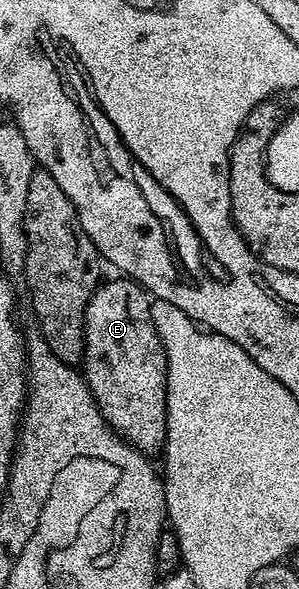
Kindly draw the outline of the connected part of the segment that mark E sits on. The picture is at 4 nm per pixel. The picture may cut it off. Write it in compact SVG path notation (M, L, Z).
M125 276L114 277L118 278L103 281L88 300L86 347L80 370L110 427L140 451L161 451L166 441L166 350L152 324L152 298L137 282Z

